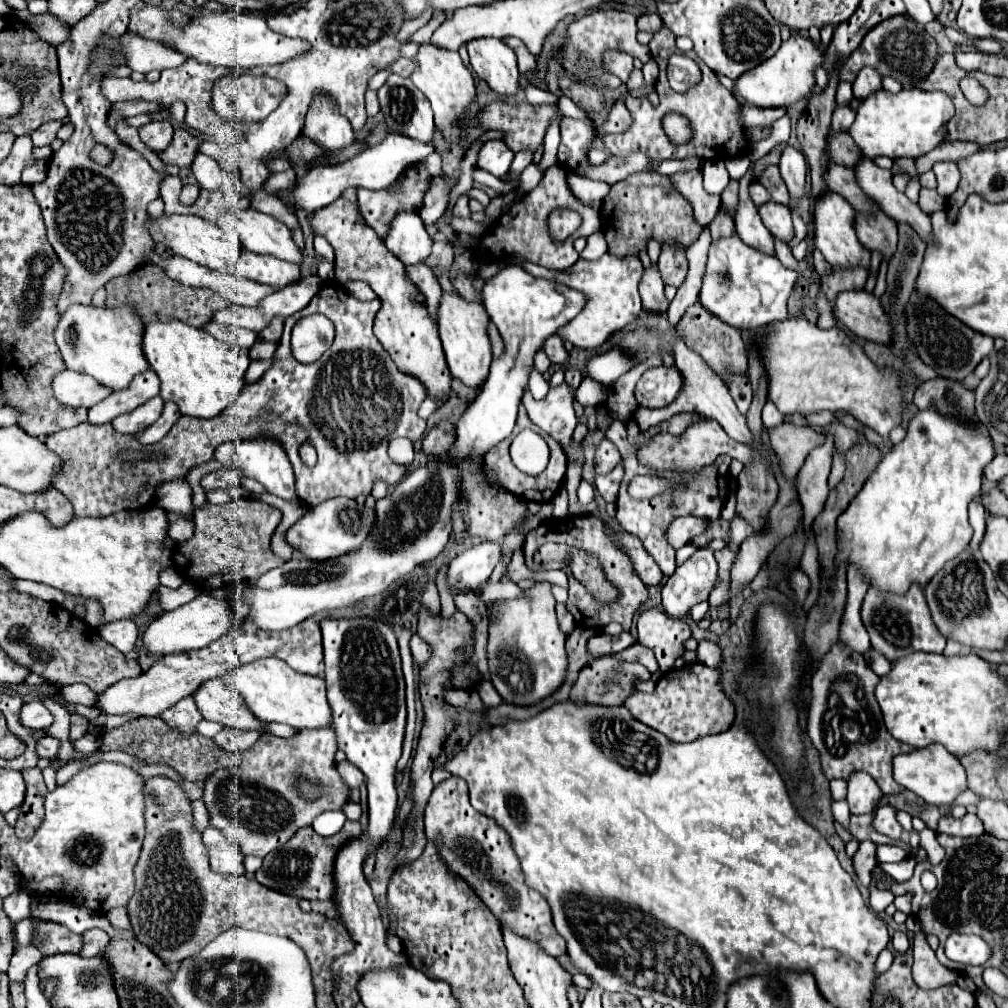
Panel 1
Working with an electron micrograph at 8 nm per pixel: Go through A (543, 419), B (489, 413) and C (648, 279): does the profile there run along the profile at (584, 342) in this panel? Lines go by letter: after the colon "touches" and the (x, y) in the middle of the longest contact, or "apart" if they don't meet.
A: apart
B: touches (564, 285)
C: touches (639, 293)

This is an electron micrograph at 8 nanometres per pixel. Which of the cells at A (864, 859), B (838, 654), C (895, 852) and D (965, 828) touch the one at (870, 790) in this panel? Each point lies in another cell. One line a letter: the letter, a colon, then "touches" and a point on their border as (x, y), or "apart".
A: apart
B: touches (870, 777)
C: apart
D: apart

